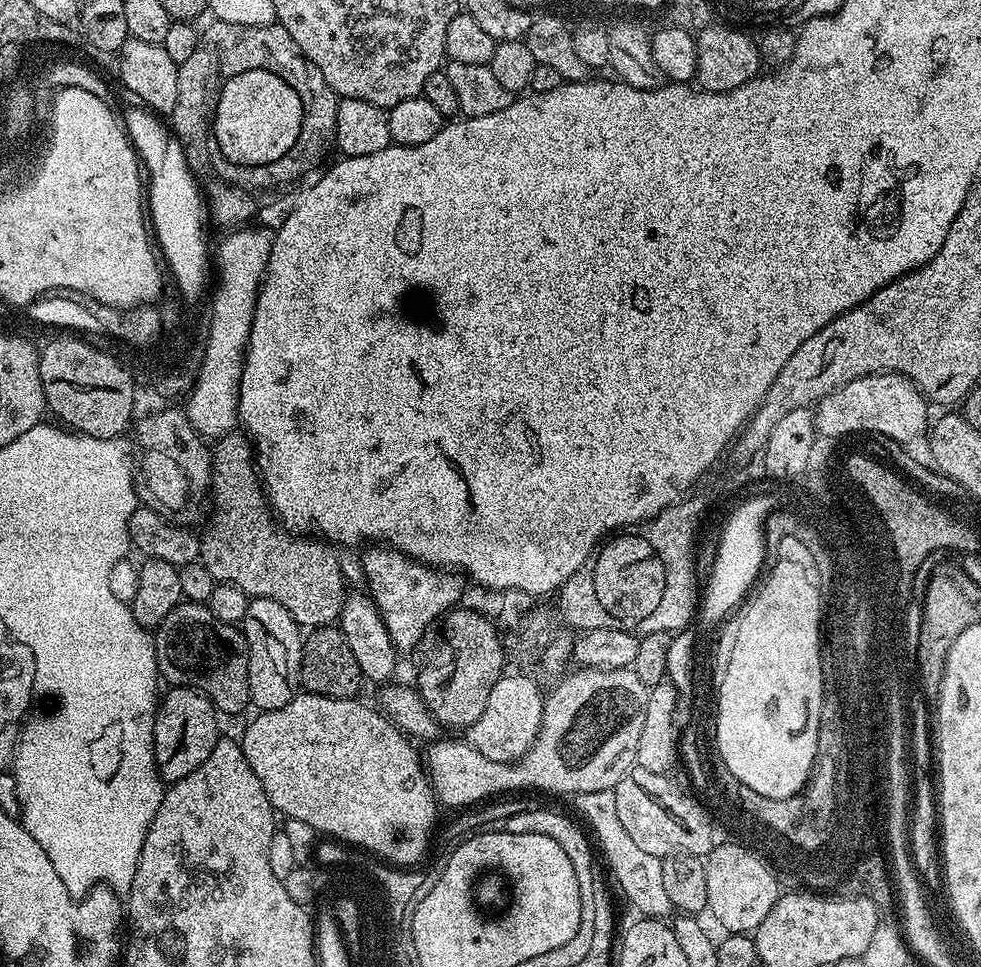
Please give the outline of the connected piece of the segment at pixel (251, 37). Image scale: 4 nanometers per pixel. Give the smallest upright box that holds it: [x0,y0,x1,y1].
[177,19,340,124]

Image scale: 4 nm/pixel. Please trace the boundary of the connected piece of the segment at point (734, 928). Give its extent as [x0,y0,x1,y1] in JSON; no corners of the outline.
[704,844,782,934]

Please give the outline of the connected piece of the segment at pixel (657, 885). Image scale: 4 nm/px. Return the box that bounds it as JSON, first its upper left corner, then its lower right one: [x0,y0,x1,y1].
[575,790,674,918]

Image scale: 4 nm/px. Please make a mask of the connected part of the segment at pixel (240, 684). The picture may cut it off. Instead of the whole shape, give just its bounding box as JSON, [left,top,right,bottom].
[154,602,249,716]

